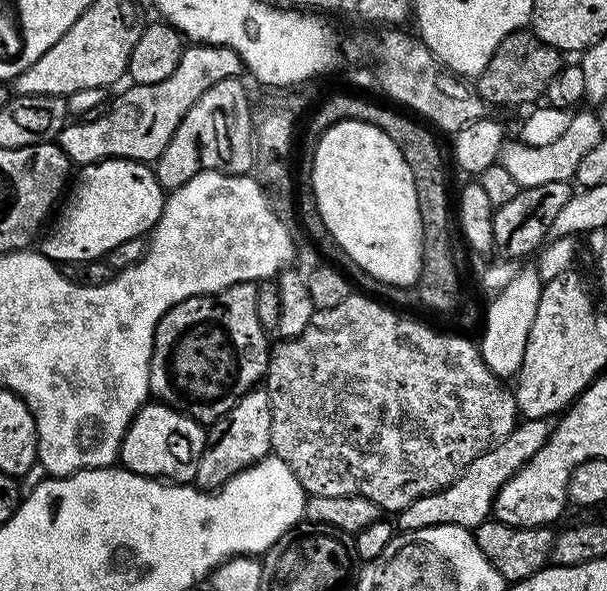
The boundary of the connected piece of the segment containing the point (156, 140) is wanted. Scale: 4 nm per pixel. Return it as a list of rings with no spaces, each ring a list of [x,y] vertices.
[[[190,43],[183,50],[179,58],[179,66],[175,66],[174,72],[163,78],[163,82],[151,82],[150,84],[130,83],[129,88],[125,88],[117,97],[106,107],[105,113],[95,121],[69,122],[65,128],[57,135],[56,143],[60,144],[61,149],[67,154],[70,165],[84,166],[94,164],[100,160],[139,160],[142,162],[156,162],[167,150],[167,142],[171,142],[171,134],[179,130],[179,122],[187,118],[187,110],[215,86],[215,82],[224,80],[235,80],[242,75],[243,65],[239,54],[230,48],[220,48],[218,44],[198,44]]]

